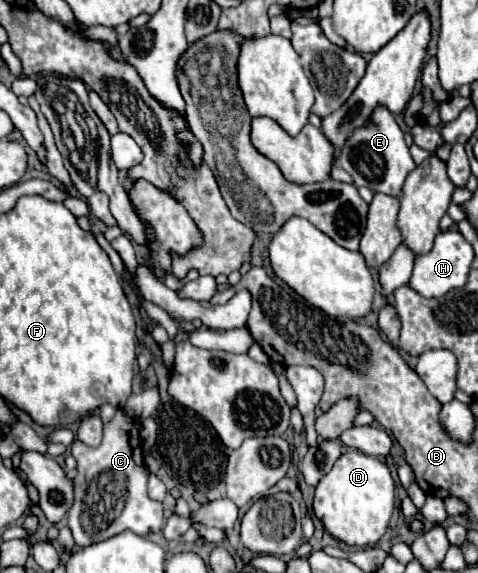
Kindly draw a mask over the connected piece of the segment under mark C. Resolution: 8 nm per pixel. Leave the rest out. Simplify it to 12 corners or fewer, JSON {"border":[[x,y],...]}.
{"border":[[117,409],[71,445],[77,547],[163,527],[147,497],[139,425]]}

